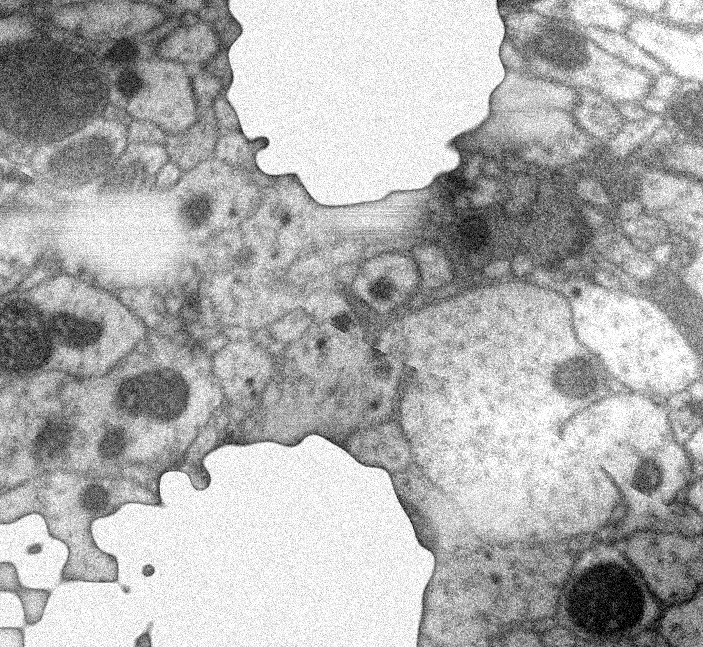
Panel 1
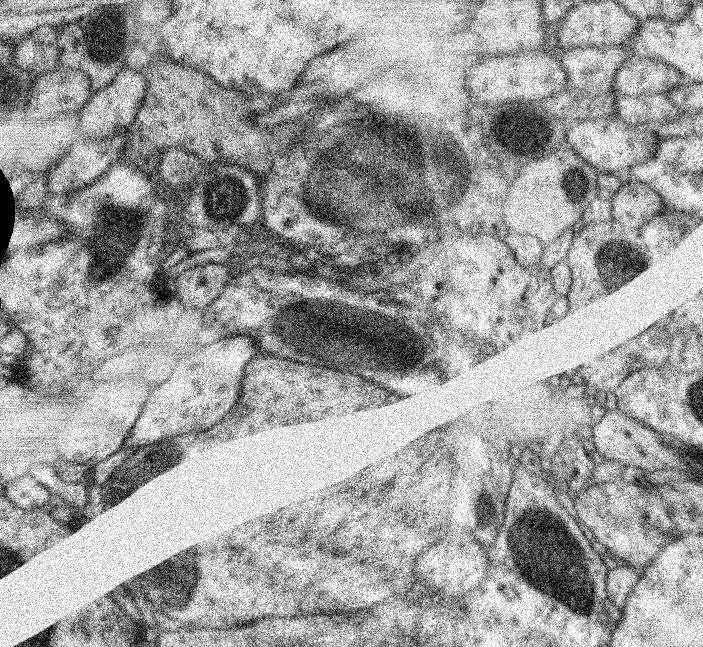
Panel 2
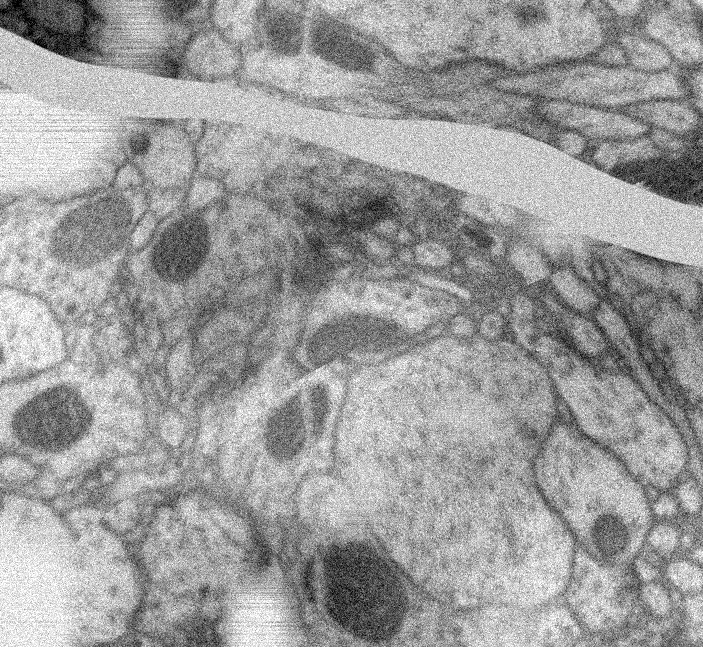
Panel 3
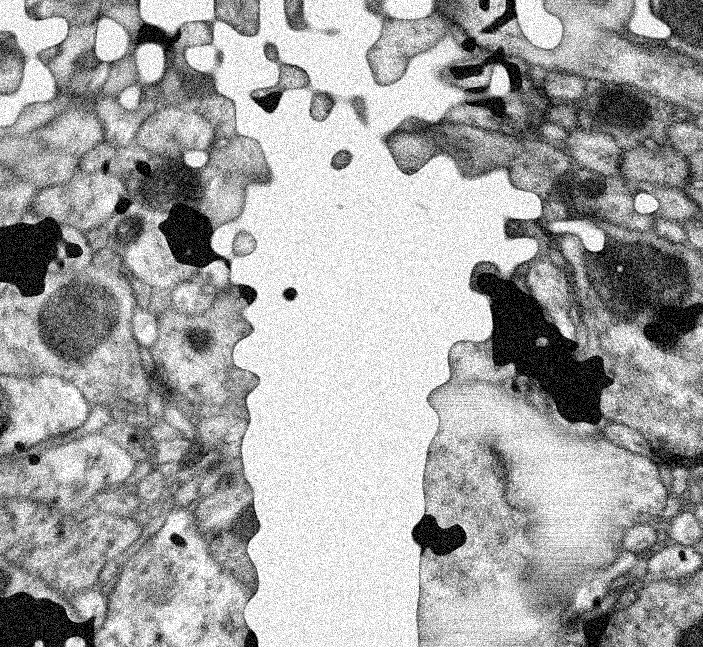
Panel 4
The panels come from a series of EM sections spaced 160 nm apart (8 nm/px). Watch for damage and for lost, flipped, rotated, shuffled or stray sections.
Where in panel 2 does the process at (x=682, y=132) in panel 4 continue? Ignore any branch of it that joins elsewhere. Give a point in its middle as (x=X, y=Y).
(x=35, y=58)

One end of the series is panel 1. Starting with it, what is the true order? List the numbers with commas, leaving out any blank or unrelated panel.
1, 3, 4, 2

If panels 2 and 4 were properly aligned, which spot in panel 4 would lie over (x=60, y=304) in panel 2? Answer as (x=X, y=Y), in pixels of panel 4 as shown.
(x=684, y=366)

